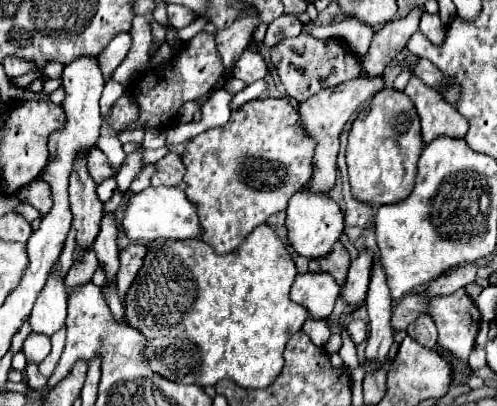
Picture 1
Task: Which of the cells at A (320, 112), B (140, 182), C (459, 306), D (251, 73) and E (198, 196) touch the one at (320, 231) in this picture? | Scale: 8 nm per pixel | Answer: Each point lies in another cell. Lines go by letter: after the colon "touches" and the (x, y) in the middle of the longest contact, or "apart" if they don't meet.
A: touches (315, 192)
B: apart
C: apart
D: apart
E: touches (290, 198)

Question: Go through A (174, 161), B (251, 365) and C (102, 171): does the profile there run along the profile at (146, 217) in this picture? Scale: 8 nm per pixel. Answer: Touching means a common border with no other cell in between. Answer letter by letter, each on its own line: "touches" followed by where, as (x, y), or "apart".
A: touches (163, 185)
B: touches (173, 239)
C: apart

